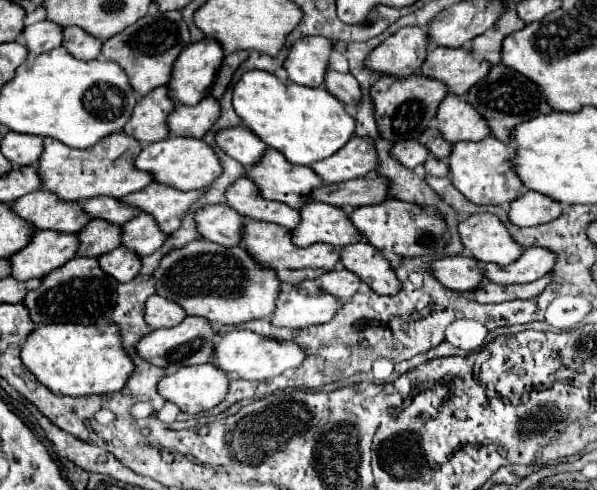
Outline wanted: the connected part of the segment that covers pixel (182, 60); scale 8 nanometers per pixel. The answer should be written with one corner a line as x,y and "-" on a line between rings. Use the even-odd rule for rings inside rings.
212,39
188,45
174,61
172,75
166,85
168,97
180,105
200,103
200,99
208,95
222,59
224,51

